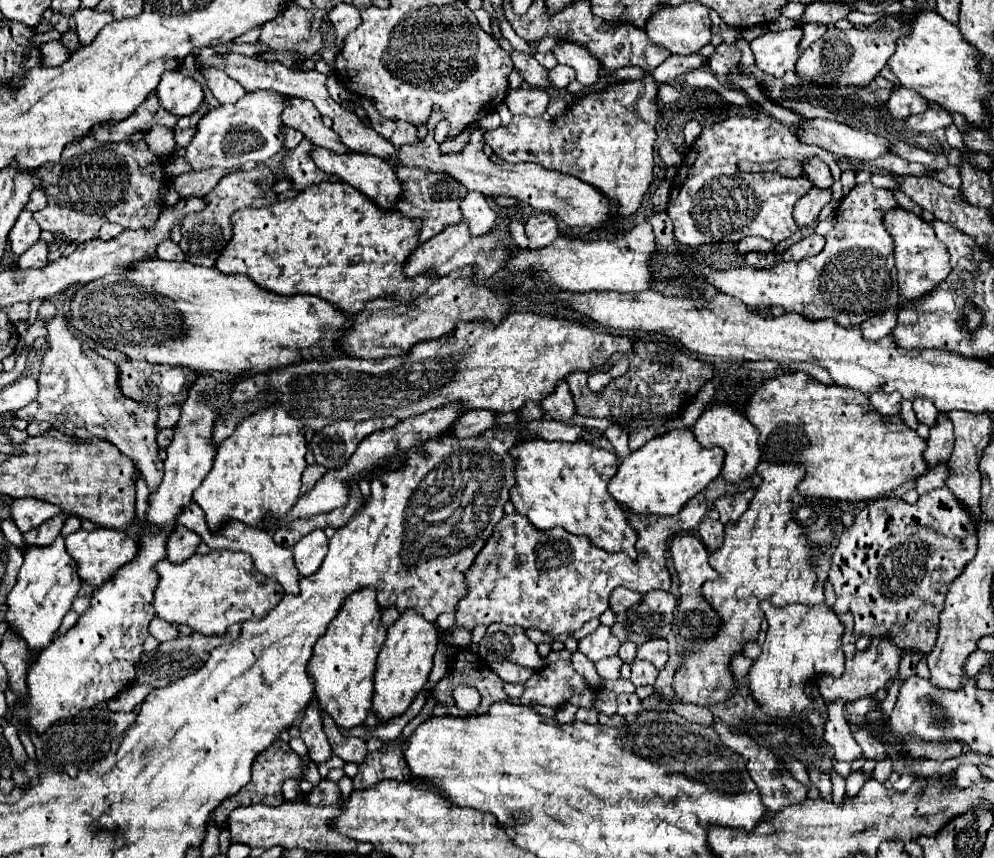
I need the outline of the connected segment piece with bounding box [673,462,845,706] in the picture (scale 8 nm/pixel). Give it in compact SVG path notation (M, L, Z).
M761 462L757 466L757 474L763 478L763 482L755 492L755 498L751 500L749 508L745 510L745 514L739 518L737 524L725 526L721 548L717 548L709 556L709 564L719 574L719 578L703 586L703 598L721 616L721 628L713 640L701 640L701 644L683 646L683 664L675 670L673 676L675 700L679 702L689 702L697 706L715 706L719 702L733 698L737 686L731 672L731 660L735 654L743 654L743 646L747 642L757 640L759 626L763 620L763 612L759 612L761 600L769 600L773 606L787 606L787 604L817 606L823 604L825 600L823 586L827 582L831 554L845 530L841 524L841 508L829 508L827 504L819 500L807 500L797 492L797 484L801 476L805 476L803 466L797 464L773 466Z

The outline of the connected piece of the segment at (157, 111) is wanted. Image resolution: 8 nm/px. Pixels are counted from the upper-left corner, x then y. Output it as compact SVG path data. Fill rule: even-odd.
M149 94L149 100L145 100L129 118L121 120L119 124L113 124L113 126L97 126L97 128L93 128L91 136L101 142L107 142L107 140L121 142L121 140L129 140L129 136L133 136L139 130L149 130L155 124L173 128L175 122L177 122L177 116L165 112L157 104L157 96Z

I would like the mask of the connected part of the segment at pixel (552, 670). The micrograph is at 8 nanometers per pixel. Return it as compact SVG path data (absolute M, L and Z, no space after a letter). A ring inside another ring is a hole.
M557 660L547 668L535 672L527 680L525 692L521 698L513 700L525 706L551 706L559 708L573 694L581 694L587 688L587 682L573 670L571 660Z

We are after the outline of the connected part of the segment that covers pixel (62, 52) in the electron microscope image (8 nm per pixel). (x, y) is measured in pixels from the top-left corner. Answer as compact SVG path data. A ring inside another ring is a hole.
M51 40L41 46L41 64L43 66L61 66L69 56L71 52L61 42Z

